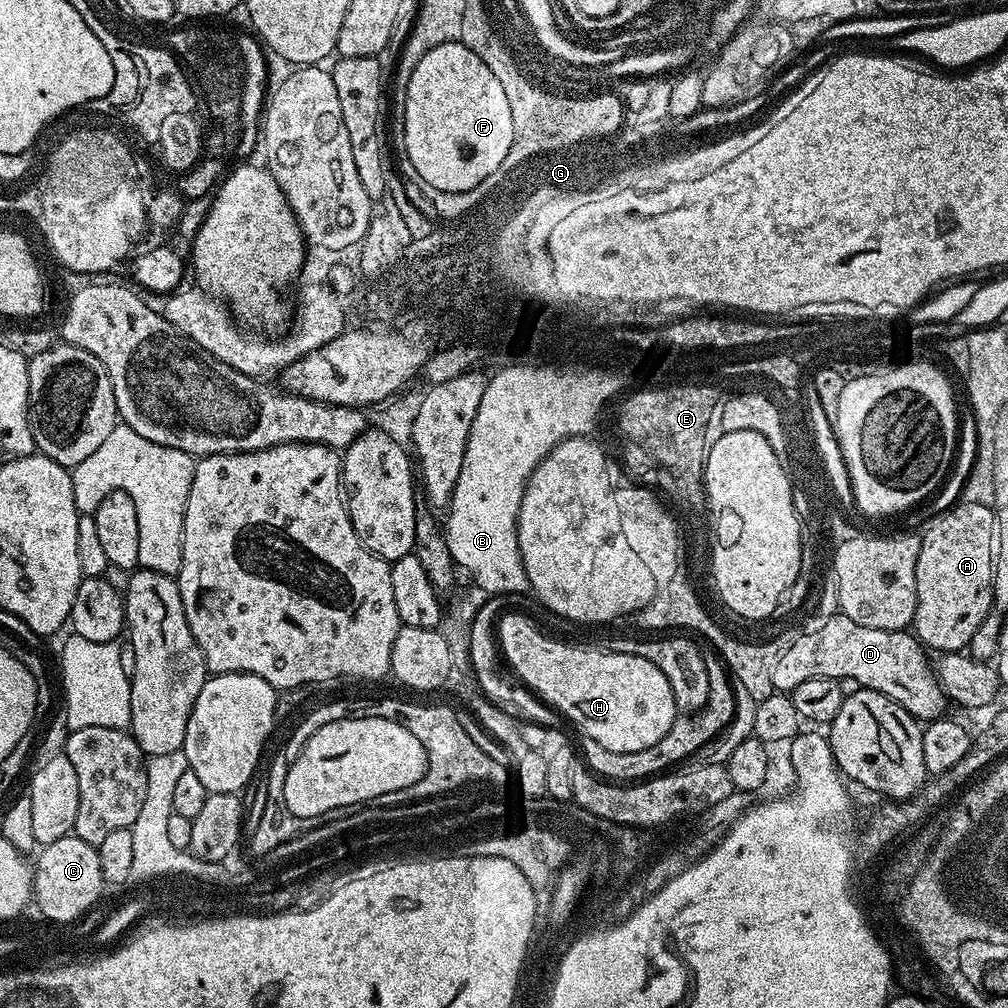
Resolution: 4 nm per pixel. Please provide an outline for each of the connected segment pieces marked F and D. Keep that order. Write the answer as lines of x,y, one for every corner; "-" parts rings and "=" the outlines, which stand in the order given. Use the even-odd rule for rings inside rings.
457,42
434,46
434,50
430,50
430,54
426,54
426,58
418,62
418,66
414,66
414,74
410,74
410,82
402,90
402,96
404,96
404,152
408,155
413,170
421,176
419,179
425,184
434,186
439,192
471,192
479,189
489,180
490,174
502,164
506,154
510,154
510,146
514,142
514,118
506,90
502,90
502,82
494,78
490,66
486,66
486,62
482,62
482,58
478,58
478,54
474,54
474,50
470,50
465,44
=
842,614
832,616
819,625
817,632
801,631
794,646
783,655
775,667
775,691
791,693
806,678
825,676
831,680
854,678
864,688
886,694
898,702
911,716
921,722
943,717
946,697
936,676
930,656
911,631
891,632
858,626
854,618

